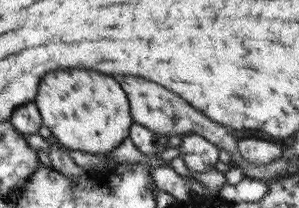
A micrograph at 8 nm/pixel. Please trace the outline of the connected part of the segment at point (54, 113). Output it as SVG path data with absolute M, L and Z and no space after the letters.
M56 70L42 78L42 84L38 88L36 96L37 110L41 115L43 125L48 127L51 136L58 138L58 142L66 149L80 150L88 154L107 154L112 152L125 138L129 138L129 132L133 126L132 116L128 110L128 100L120 84L100 72L92 70Z

